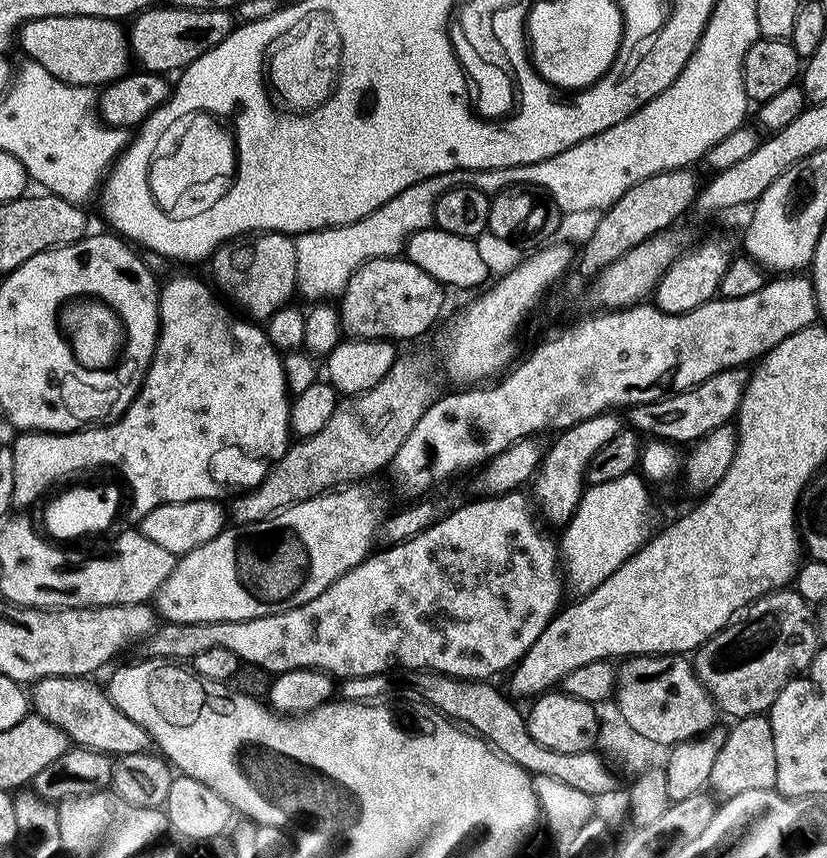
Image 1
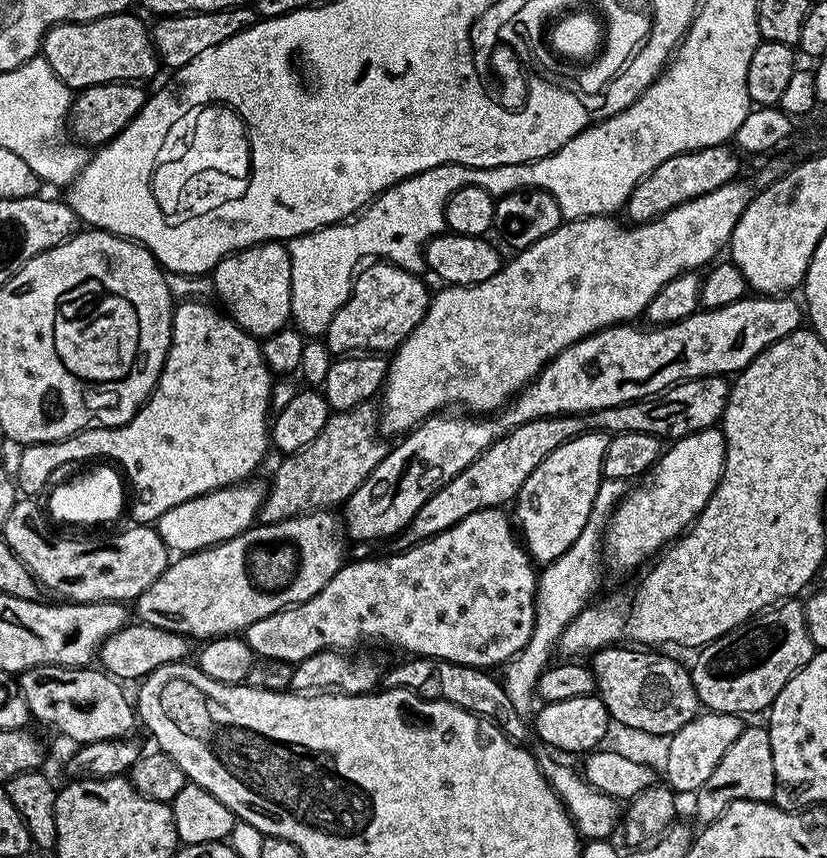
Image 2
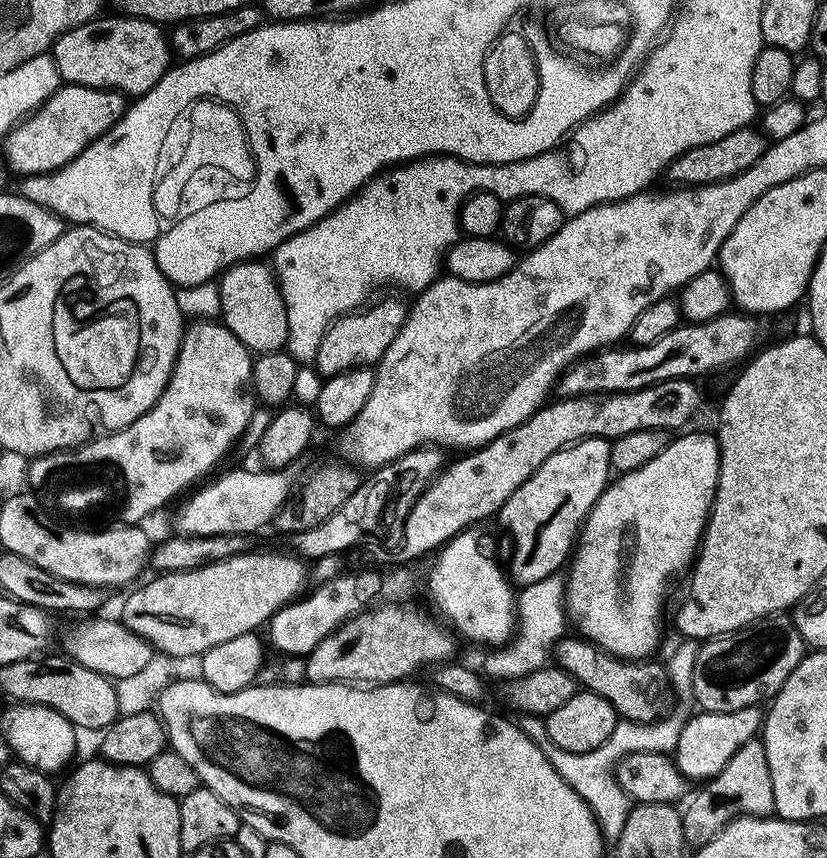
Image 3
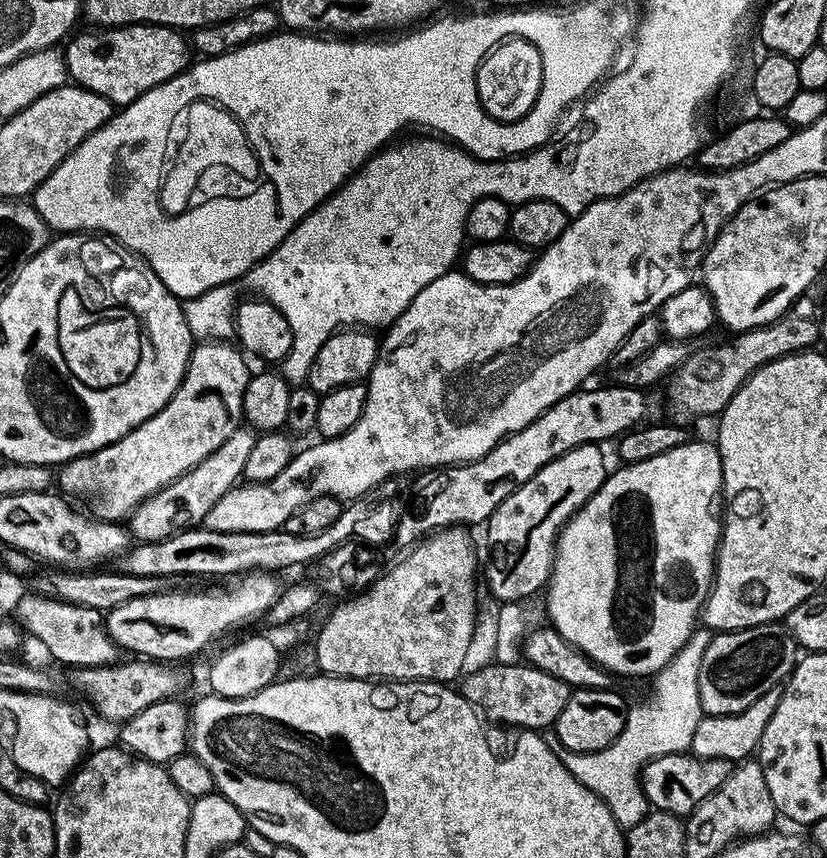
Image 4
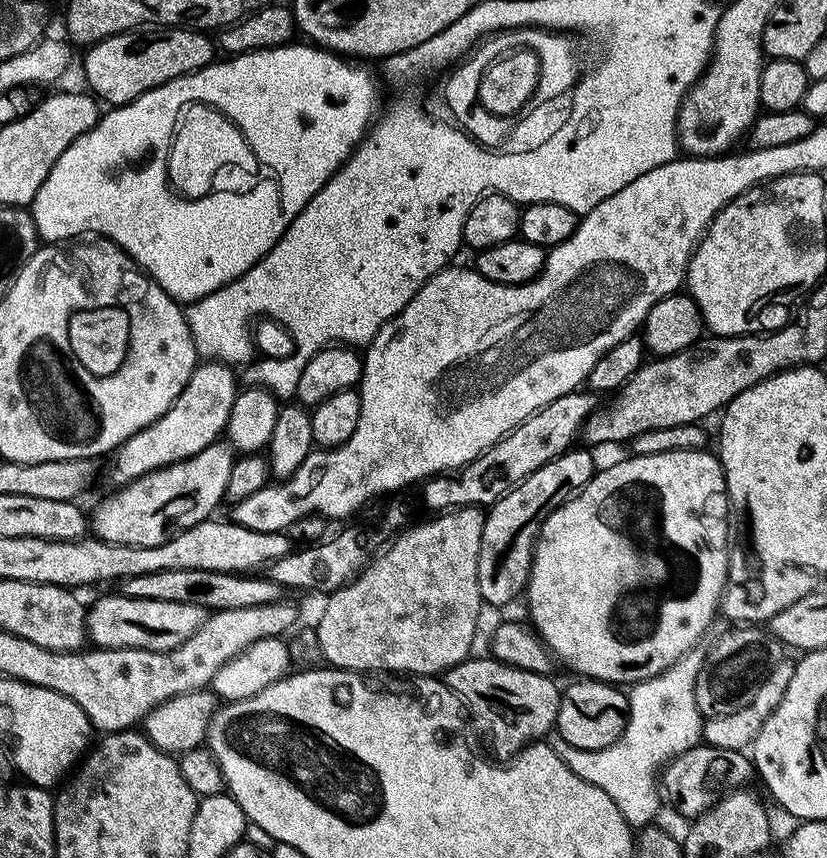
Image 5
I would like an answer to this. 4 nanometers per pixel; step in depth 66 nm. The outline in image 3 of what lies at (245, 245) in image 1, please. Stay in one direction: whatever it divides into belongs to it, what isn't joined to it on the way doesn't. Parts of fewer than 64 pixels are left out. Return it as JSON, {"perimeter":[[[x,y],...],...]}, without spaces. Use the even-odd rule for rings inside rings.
{"perimeter":[[[262,260],[239,262],[225,269],[218,280],[221,321],[248,350],[262,355],[282,350],[289,341],[289,316],[275,271]]]}

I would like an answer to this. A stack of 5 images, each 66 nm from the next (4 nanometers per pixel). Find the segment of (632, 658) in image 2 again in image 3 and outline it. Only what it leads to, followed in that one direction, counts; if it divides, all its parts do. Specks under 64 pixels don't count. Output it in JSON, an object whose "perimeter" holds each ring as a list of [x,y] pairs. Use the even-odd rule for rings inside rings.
{"perimeter":[[[579,634],[561,636],[554,649],[555,667],[572,676],[583,691],[606,698],[606,702],[614,706],[617,717],[635,720],[637,724],[651,724],[661,719],[674,701],[668,669],[663,663],[655,664],[654,661],[652,658],[622,660]]]}

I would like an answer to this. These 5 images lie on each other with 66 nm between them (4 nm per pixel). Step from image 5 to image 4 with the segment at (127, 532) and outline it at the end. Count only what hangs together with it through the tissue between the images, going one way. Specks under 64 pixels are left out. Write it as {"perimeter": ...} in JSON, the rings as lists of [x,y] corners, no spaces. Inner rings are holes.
{"perimeter":[[[251,427],[237,428],[234,434],[230,434],[230,438],[226,438],[226,442],[222,442],[222,446],[218,446],[218,450],[214,450],[214,454],[198,462],[198,466],[194,466],[152,496],[145,497],[134,512],[139,539],[144,542],[164,540],[175,532],[207,521],[212,515],[214,502],[218,502],[218,498],[237,487],[238,481],[243,477],[246,458],[250,458],[250,450],[254,450],[256,438],[257,433]]]}

